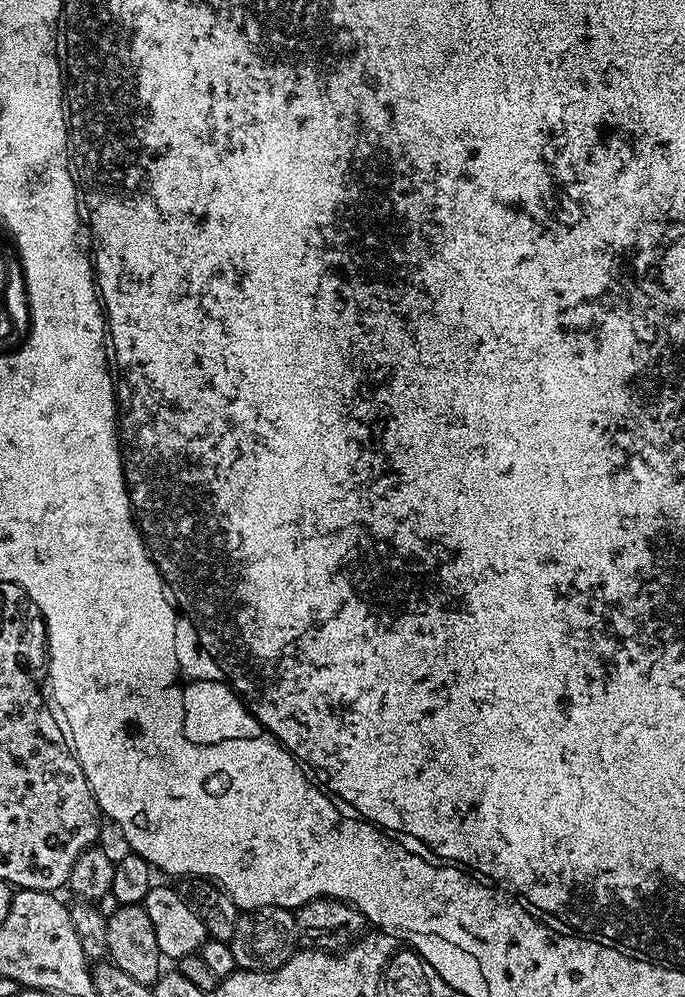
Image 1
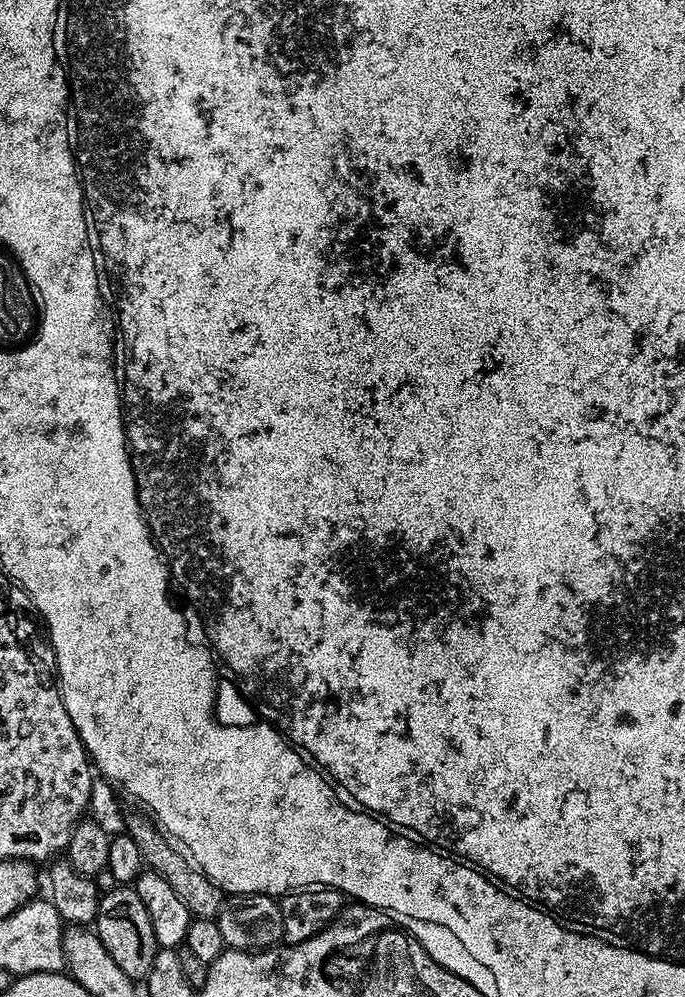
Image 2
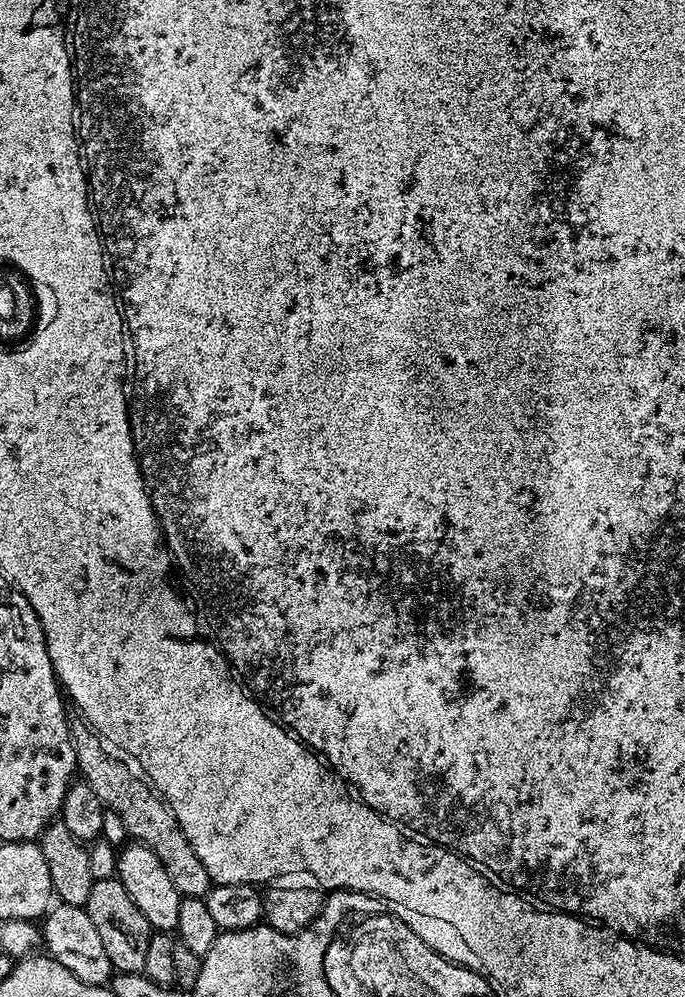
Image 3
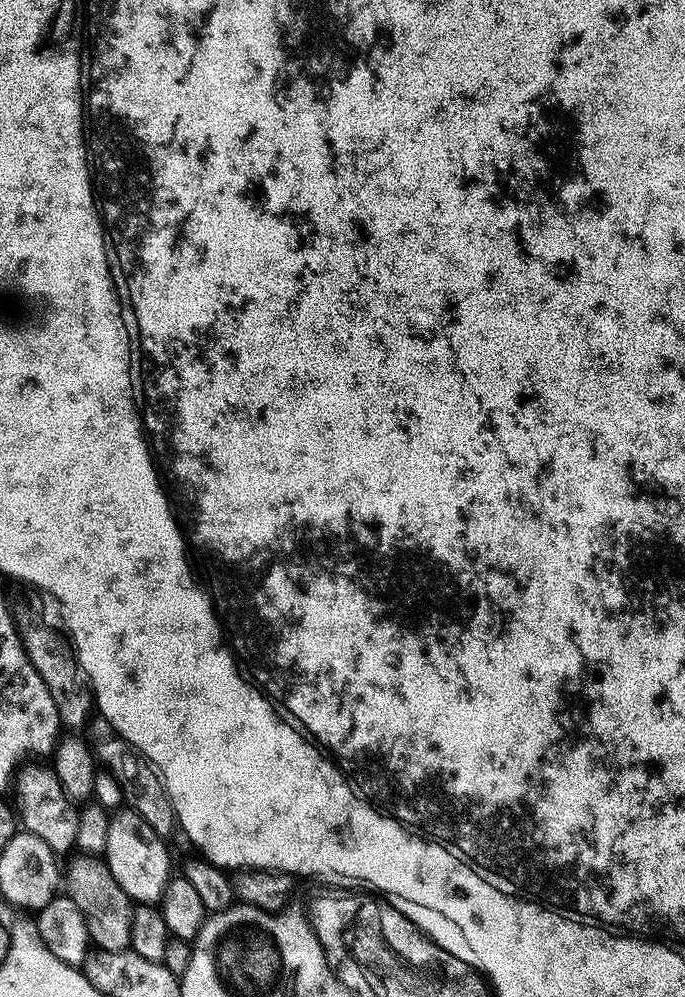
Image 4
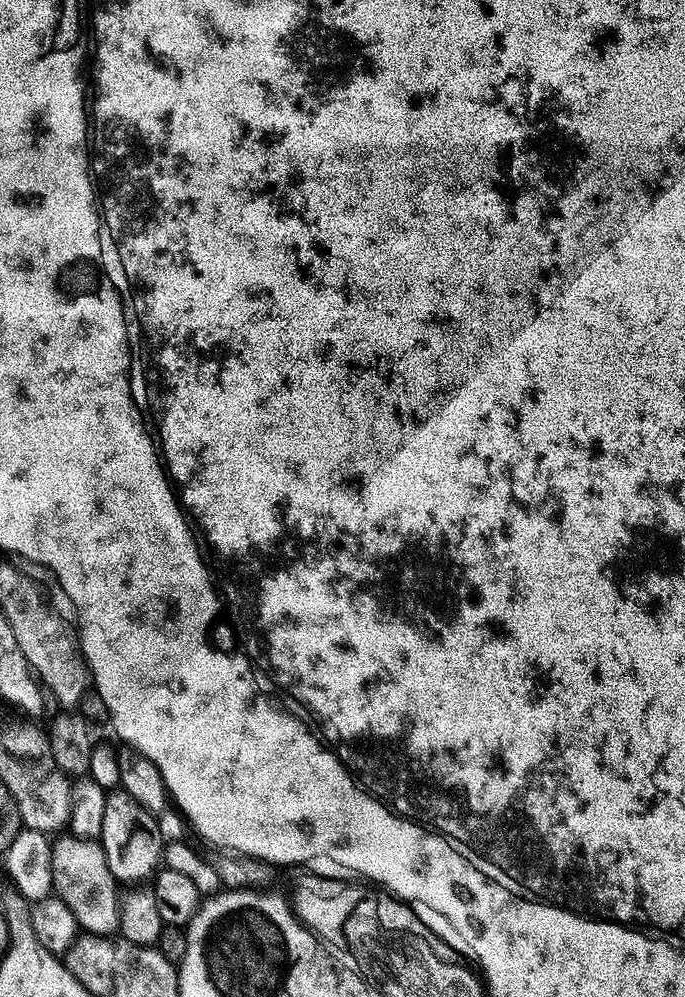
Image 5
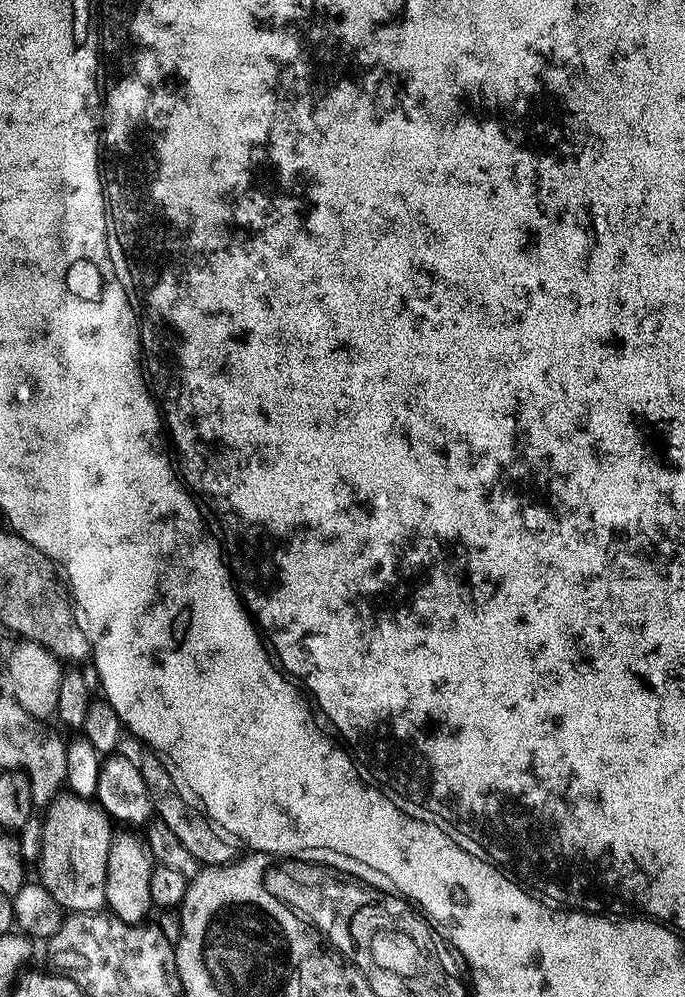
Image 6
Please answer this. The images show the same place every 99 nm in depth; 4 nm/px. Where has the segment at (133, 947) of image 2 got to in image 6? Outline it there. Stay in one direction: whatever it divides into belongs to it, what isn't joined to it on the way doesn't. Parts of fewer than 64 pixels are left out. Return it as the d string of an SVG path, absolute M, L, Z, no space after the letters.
M61 794L47 805L46 811L43 813L43 824L41 826L41 846L38 857L38 865L40 864L40 876L38 876L39 883L44 885L46 890L50 890L50 894L54 894L54 902L58 902L61 908L67 910L69 913L73 912L98 912L105 907L106 904L106 874L108 873L108 855L110 854L110 846L114 839L113 821L110 819L107 812L100 807L99 803L93 802L91 799L84 799L73 794Z

